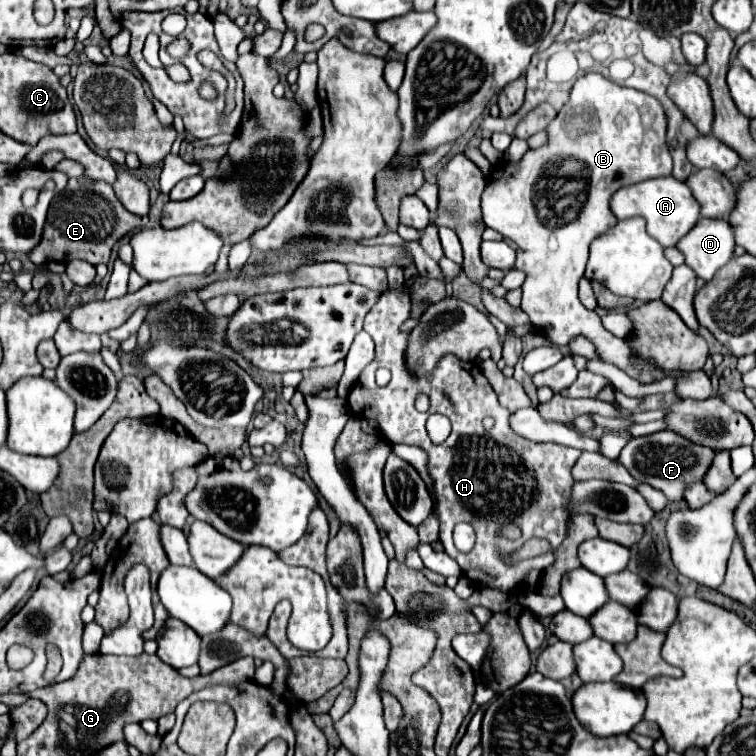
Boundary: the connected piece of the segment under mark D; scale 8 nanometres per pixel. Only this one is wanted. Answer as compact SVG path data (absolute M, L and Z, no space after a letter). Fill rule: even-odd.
M701 218L701 222L681 238L677 248L685 254L685 264L691 266L699 278L709 282L715 272L733 258L735 234L727 220L713 222Z

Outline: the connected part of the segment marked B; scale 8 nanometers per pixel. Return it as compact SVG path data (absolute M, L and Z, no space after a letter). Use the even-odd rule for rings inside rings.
M589 72L575 82L569 102L559 110L557 118L547 126L547 132L549 132L547 146L529 150L517 164L499 162L493 166L491 180L481 200L485 226L501 232L505 238L513 240L519 246L515 268L527 272L527 278L521 286L523 288L521 310L529 316L531 324L537 326L537 330L557 346L567 346L569 340L577 334L587 336L595 344L597 354L601 356L603 362L615 364L641 384L657 382L663 376L683 376L683 372L665 374L651 362L635 360L629 346L625 346L621 338L607 332L601 326L597 312L587 310L577 296L577 282L581 280L589 258L589 244L617 224L617 218L609 208L611 196L623 186L637 184L649 178L669 176L673 170L673 160L667 148L667 118L661 102L645 92L613 84L601 74Z

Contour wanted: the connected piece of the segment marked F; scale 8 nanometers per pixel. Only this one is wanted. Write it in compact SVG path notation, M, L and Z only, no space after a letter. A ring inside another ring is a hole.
M661 430L649 436L631 438L619 456L619 462L625 464L639 482L645 482L661 490L671 502L683 502L685 500L683 490L695 482L701 482L709 472L713 460L715 460L713 450L701 444L693 444L671 430Z

